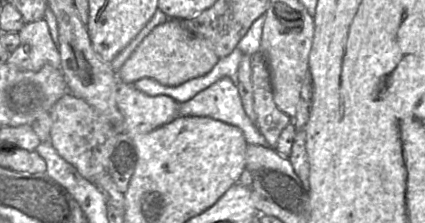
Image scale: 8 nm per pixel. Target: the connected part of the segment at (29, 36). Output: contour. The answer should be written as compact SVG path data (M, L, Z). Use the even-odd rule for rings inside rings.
M40 19L26 23L18 32L21 44L29 48L30 61L27 71L39 71L44 66L61 67L60 53L54 44L47 22Z

